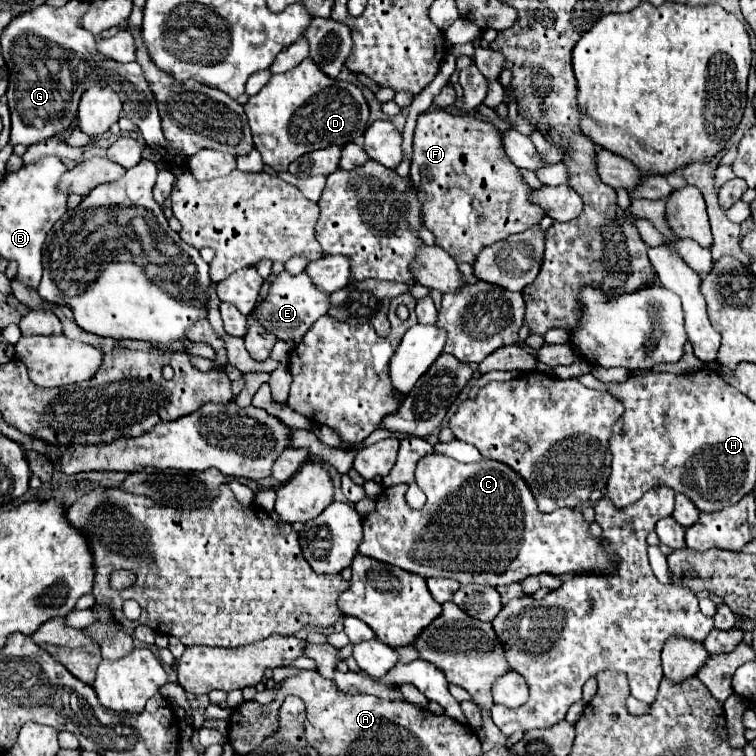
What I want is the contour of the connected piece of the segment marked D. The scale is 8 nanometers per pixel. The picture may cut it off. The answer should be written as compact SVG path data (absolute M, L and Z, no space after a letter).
M311 57L303 59L299 65L295 65L285 73L271 75L269 83L255 97L249 97L249 101L245 103L245 113L253 133L255 149L261 153L265 165L273 167L275 171L287 171L289 163L295 161L297 157L317 149L325 149L327 145L339 145L339 147L347 143L361 145L363 133L369 127L369 105L361 89L357 89L353 83L331 79L313 63Z

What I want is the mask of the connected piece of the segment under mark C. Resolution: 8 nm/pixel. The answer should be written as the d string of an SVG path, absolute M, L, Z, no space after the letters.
M439 453L425 455L417 463L415 483L427 495L427 503L423 509L413 511L405 503L407 483L385 489L377 497L377 509L373 515L363 519L363 541L359 545L359 553L367 557L375 557L383 563L397 565L409 573L417 573L425 579L429 577L449 577L459 583L479 583L479 585L511 585L529 575L549 573L613 573L615 559L603 545L601 537L593 537L589 523L583 513L573 509L557 509L555 513L541 513L531 487L527 481L515 473L509 465L483 459L479 463L459 463L453 457L445 457Z

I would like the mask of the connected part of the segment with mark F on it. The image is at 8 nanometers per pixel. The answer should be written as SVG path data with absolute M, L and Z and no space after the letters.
M439 109L425 111L417 117L411 177L417 181L417 189L421 189L421 201L425 201L425 227L437 237L437 245L443 247L457 263L473 265L485 247L499 239L507 239L517 231L525 231L545 217L545 211L531 201L533 189L525 185L519 167L515 167L507 157L501 137L503 133L493 123L473 115L451 115Z

